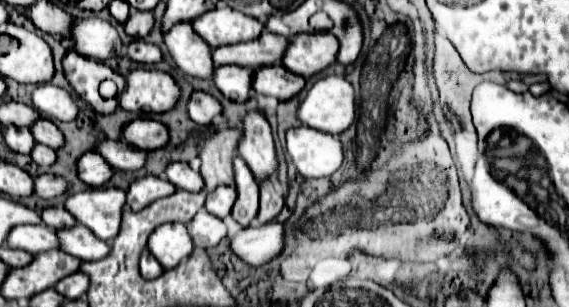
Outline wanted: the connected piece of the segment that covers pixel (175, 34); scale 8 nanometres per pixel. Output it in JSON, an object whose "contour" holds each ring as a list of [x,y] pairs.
{"contour":[[[177,22],[163,34],[163,42],[183,74],[193,78],[211,78],[211,48],[199,34],[195,34],[189,22]]]}

